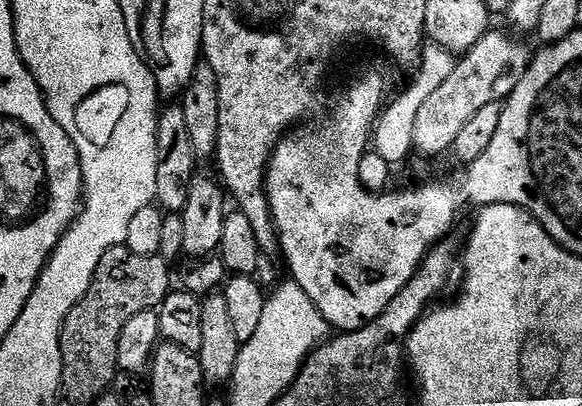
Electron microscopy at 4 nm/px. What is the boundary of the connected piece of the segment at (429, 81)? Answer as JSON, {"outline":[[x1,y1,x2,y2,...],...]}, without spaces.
{"outline":[[430,42,423,47,421,61,413,73,413,75,415,74,414,81,394,101,391,99,381,109,380,115,382,117,379,118,378,125,374,128,372,148,373,151,380,154,380,158,384,158,384,162,388,162,391,166,398,166,401,160,406,160,412,156,414,152,412,130,416,127,416,118,420,115,420,106,424,106,424,102,428,102,428,97,447,81,448,76,453,72,455,63,455,53,442,48,439,44]]}

